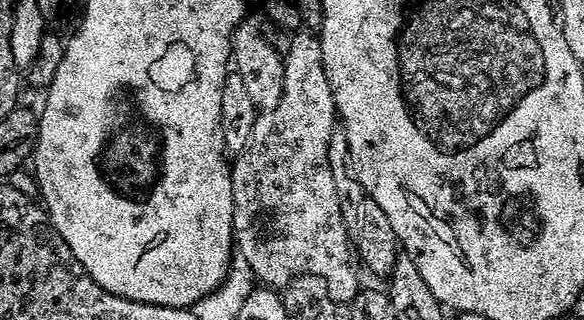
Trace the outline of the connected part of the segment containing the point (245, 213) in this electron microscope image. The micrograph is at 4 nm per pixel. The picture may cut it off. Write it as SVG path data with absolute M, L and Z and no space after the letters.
M302 28L291 37L291 48L283 56L283 96L279 96L279 104L270 110L262 110L255 120L255 128L251 128L251 140L247 148L243 148L241 154L232 159L231 188L233 189L233 241L236 253L241 254L253 269L254 276L258 283L269 288L284 288L290 282L294 282L300 274L310 274L321 278L327 284L327 292L335 300L349 304L357 297L359 285L357 286L357 270L355 265L355 246L351 241L351 232L345 227L343 212L339 212L339 196L335 196L335 184L331 181L331 168L327 164L327 144L331 140L331 132L335 129L338 121L337 109L331 96L331 84L327 84L327 72L323 68L323 48L321 39L316 33Z

